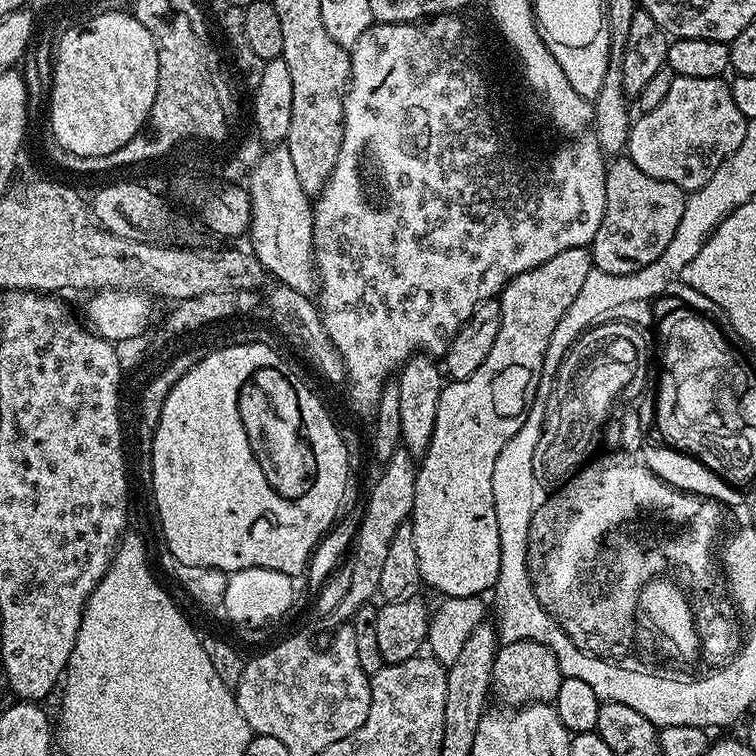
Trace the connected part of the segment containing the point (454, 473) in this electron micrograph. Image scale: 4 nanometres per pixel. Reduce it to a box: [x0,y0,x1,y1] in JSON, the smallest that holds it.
[410,248,593,597]

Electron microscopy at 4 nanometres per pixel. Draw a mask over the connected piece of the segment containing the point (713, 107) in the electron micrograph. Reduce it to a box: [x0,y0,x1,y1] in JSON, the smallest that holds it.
[626,75,748,194]

